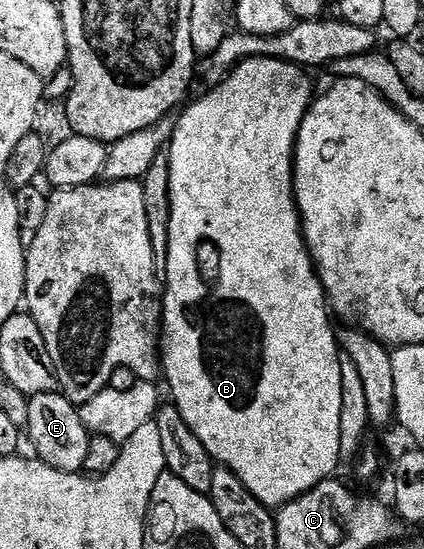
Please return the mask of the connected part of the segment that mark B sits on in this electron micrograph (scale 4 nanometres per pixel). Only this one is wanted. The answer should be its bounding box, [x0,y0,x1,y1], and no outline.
[159,59,343,509]

